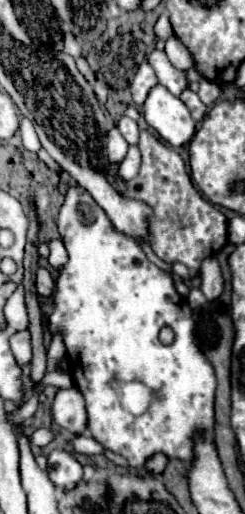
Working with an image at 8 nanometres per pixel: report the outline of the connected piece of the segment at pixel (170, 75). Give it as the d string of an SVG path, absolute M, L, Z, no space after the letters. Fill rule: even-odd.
M153 50L147 60L155 68L159 84L163 84L171 94L179 96L187 88L187 76L185 76L185 72L177 70L175 66L171 66L171 62L169 62L169 58L167 58L165 52Z

